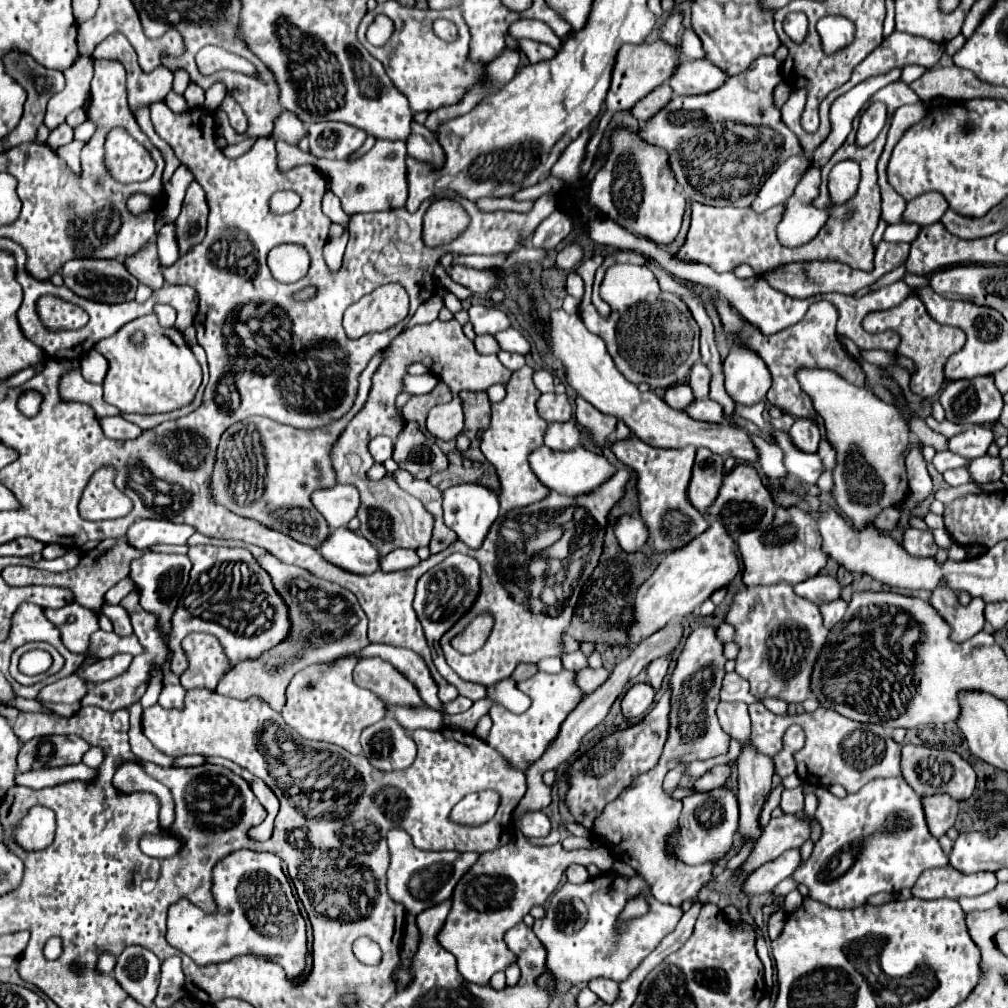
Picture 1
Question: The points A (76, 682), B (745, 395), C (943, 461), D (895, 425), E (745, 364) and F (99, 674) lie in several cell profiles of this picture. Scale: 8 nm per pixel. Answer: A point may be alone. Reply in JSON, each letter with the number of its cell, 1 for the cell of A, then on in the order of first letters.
{"A":1,"B":2,"C":3,"D":4,"E":2,"F":5}

